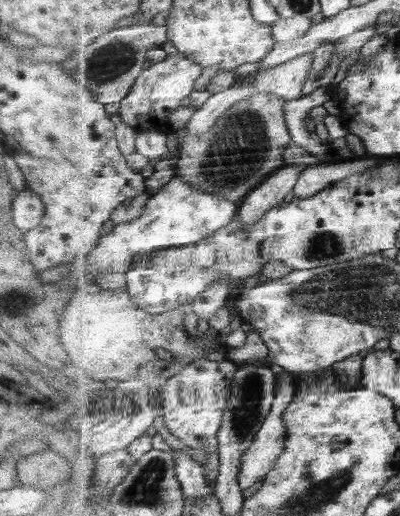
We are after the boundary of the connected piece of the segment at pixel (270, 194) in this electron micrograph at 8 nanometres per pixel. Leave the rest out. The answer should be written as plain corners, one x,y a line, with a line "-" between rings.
289,164
277,170
261,186
249,194
239,206
238,215
244,227
252,227
262,217
265,217
276,205
293,192
301,177
301,172
307,169
305,164

